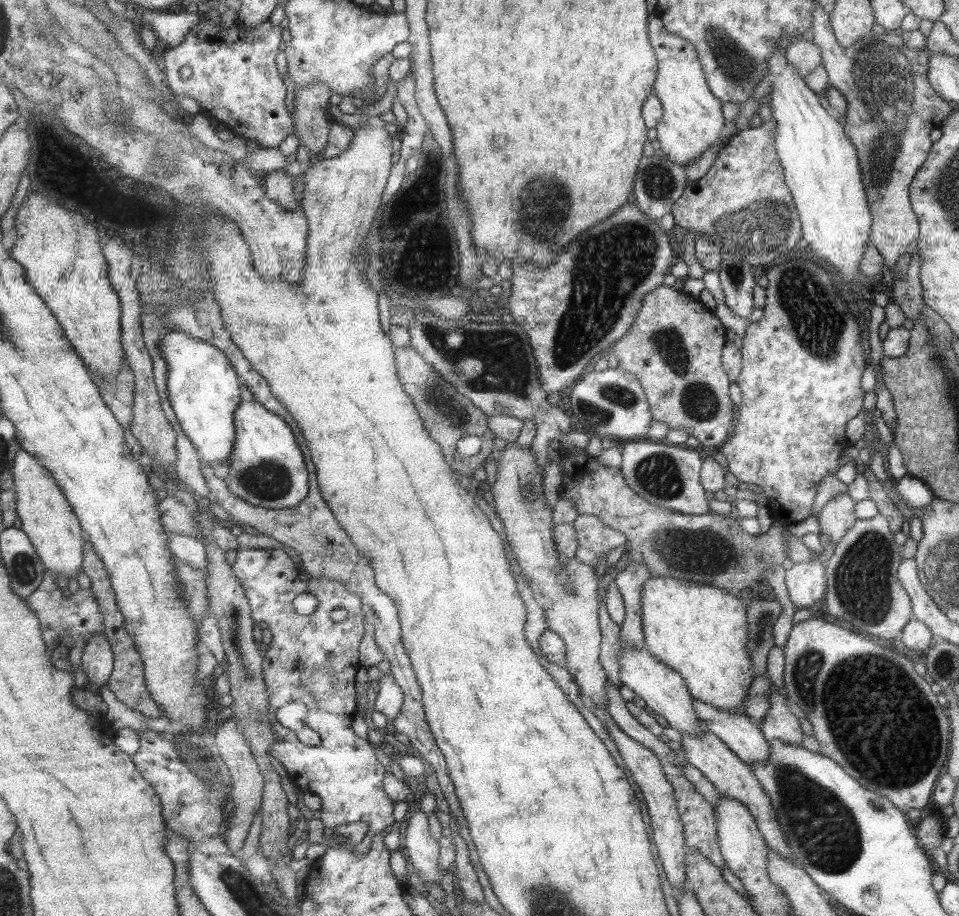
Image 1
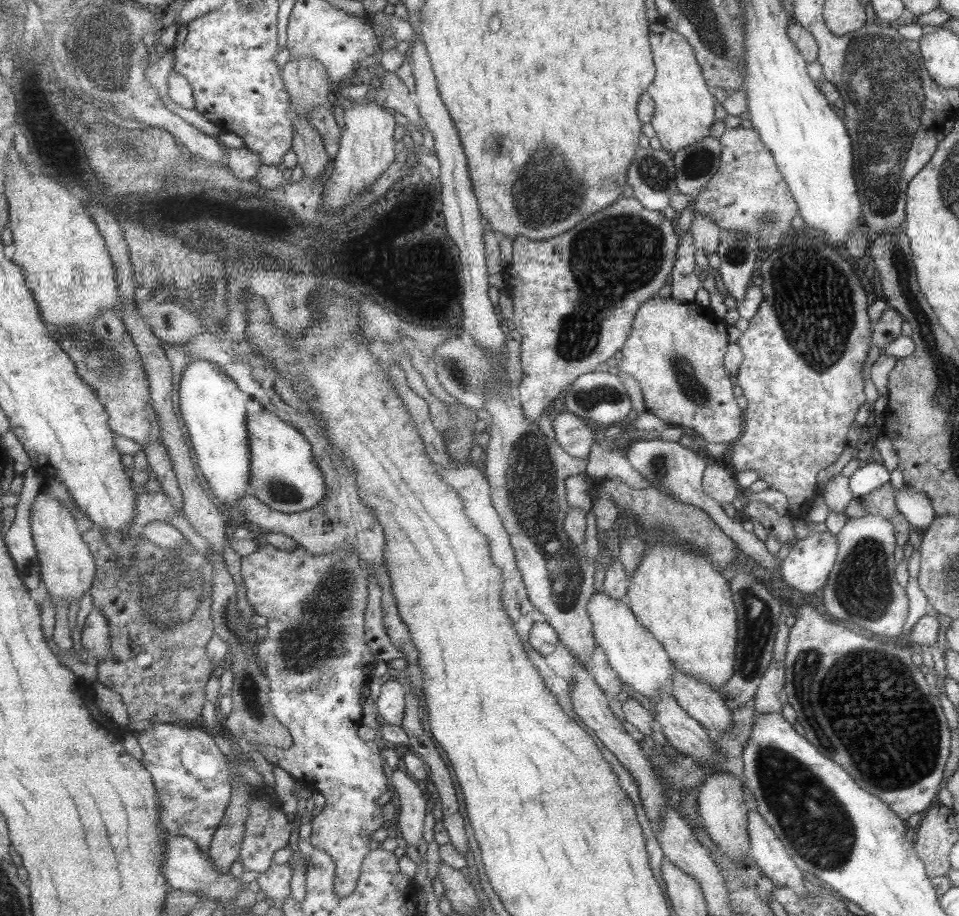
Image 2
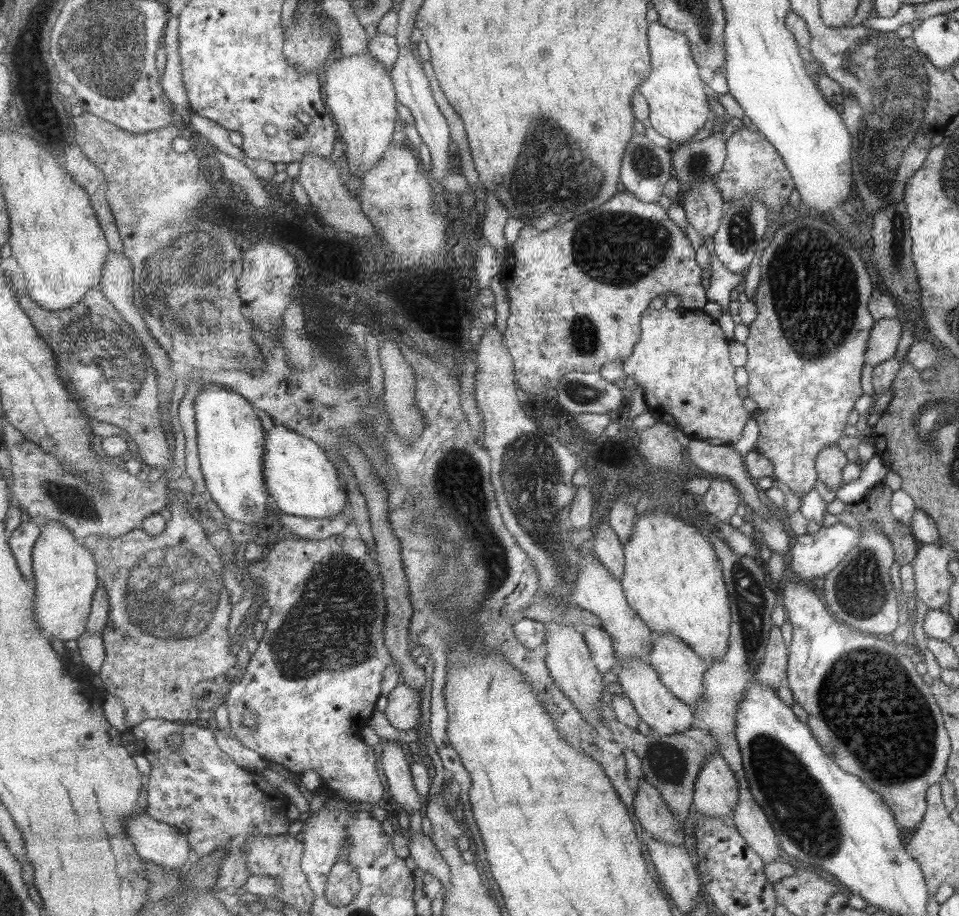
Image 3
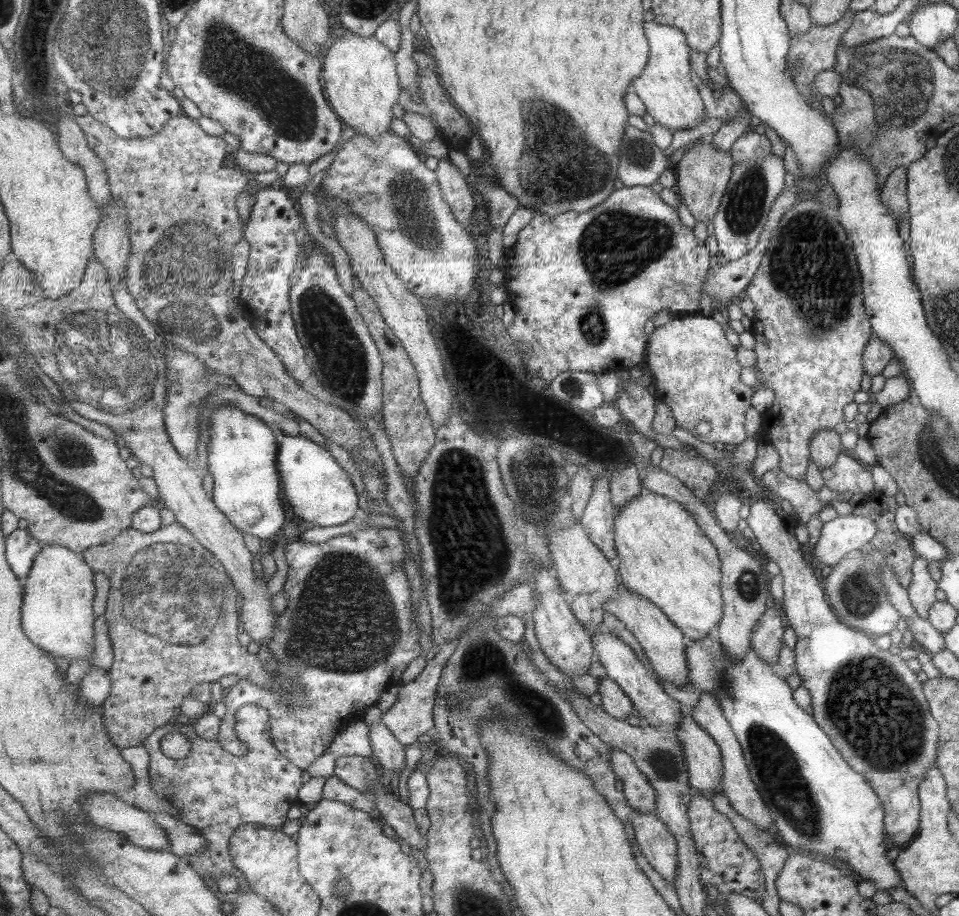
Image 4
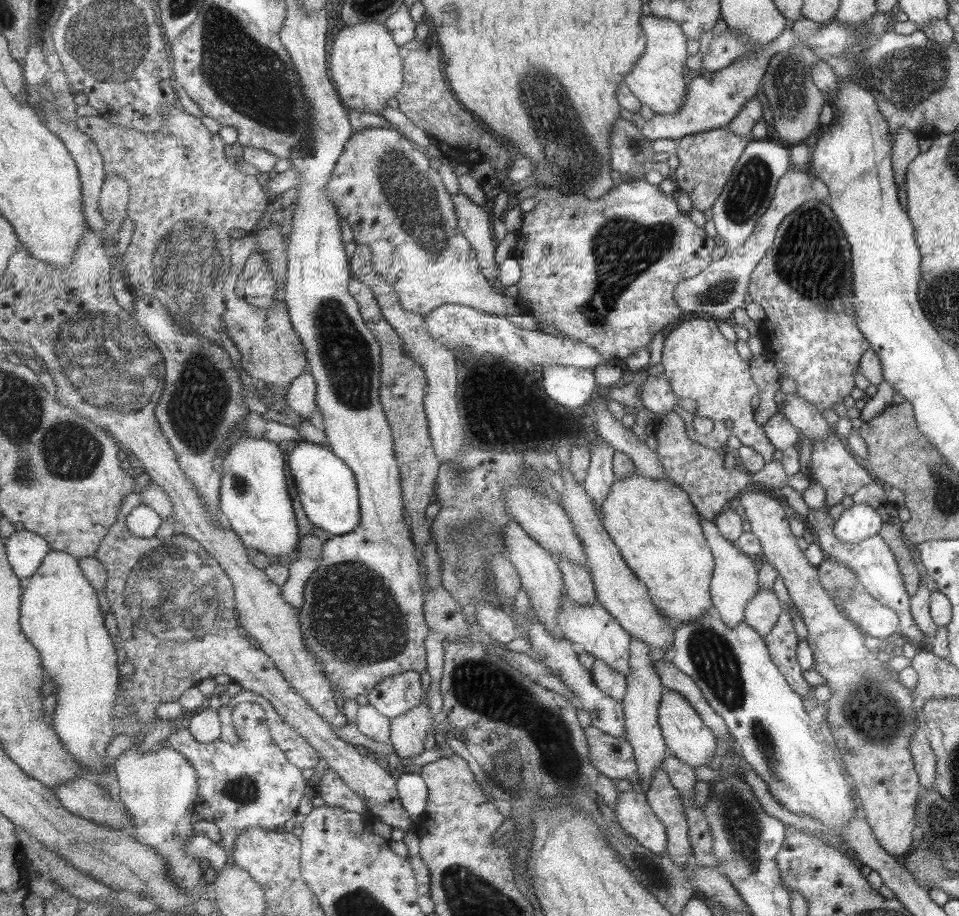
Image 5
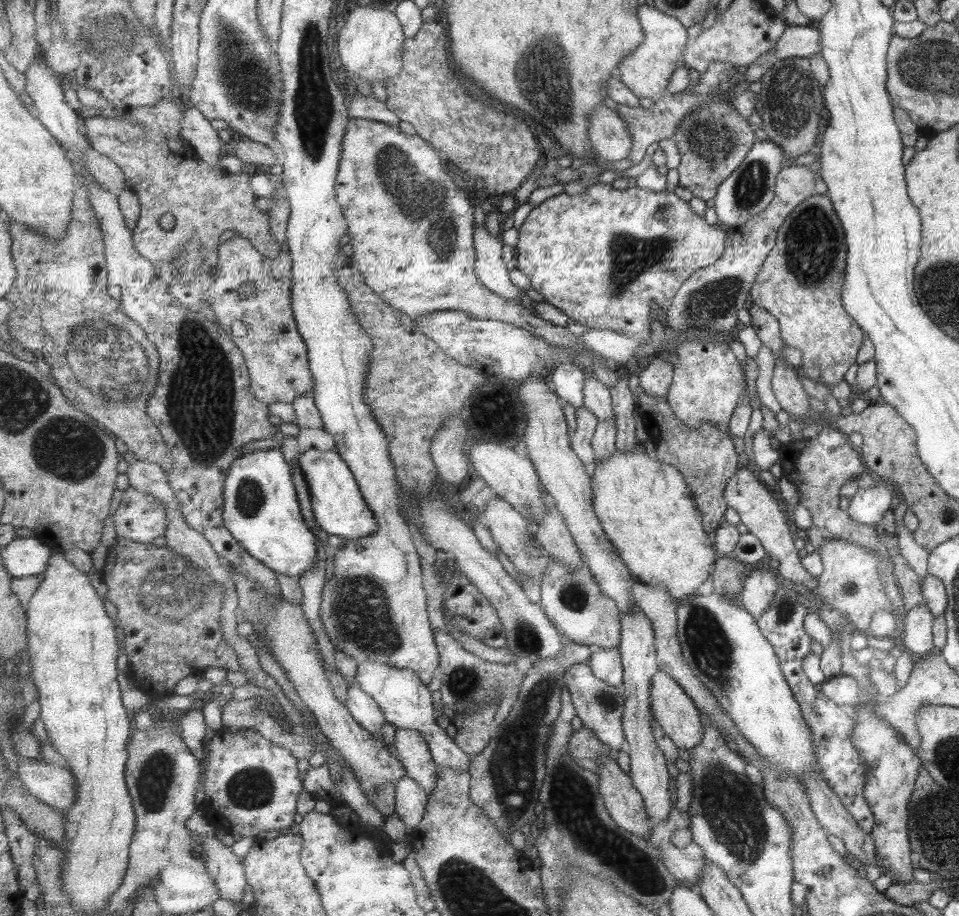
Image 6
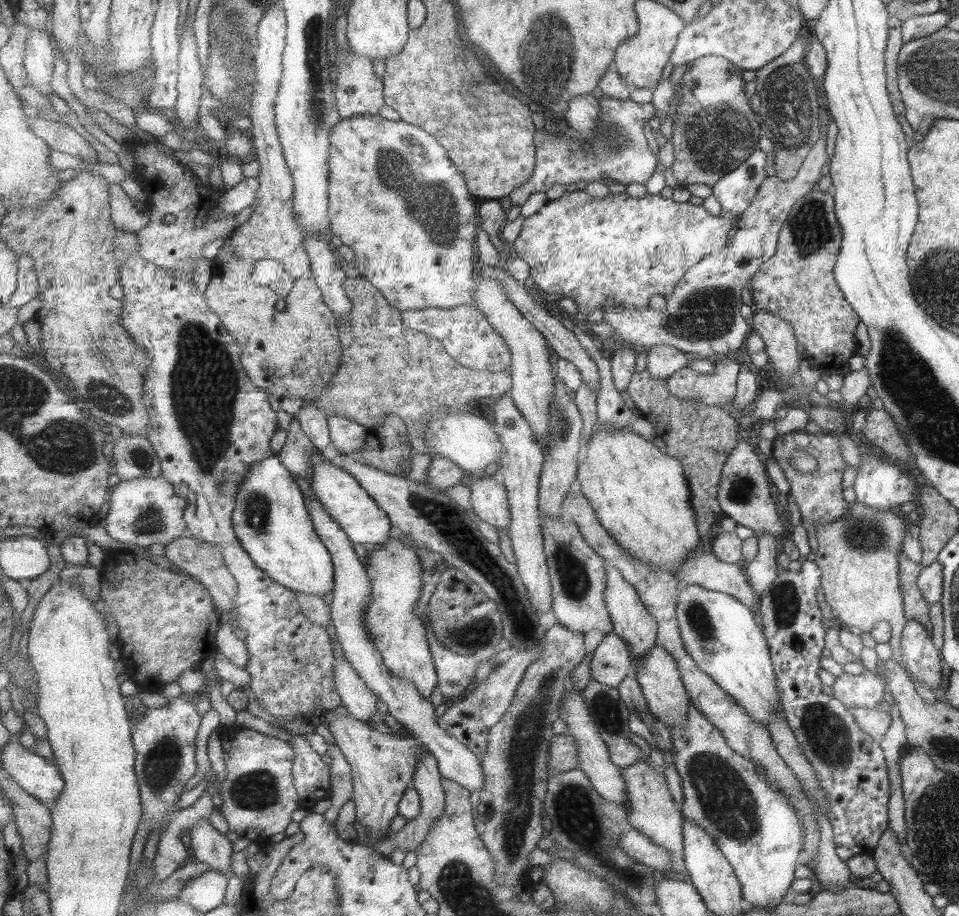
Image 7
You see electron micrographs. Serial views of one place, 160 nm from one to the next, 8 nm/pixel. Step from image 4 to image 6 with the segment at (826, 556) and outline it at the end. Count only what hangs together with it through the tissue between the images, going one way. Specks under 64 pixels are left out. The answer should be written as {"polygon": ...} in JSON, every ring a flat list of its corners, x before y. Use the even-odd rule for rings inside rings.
{"polygon":[[876,478,877,487,858,489,849,499,846,513,853,522,863,525,879,523,884,512,889,510,891,498,895,497,895,488,885,480]]}

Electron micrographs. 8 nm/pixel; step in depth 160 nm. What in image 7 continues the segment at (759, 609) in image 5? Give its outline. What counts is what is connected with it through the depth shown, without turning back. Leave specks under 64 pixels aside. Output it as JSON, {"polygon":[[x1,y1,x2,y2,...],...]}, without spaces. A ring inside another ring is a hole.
{"polygon":[[762,532,756,538,758,551,755,558,747,563,745,576,752,591,760,598,780,571,778,564,775,564,775,554,780,552,780,548,775,548,775,539,779,538,768,532]]}

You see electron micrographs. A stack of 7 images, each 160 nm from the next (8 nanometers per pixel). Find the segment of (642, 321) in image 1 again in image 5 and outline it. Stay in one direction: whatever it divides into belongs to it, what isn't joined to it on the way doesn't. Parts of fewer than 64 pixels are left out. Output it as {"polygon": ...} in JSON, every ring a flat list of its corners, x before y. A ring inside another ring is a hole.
{"polygon":[[689,320,681,322,677,328,670,329,662,344,660,362,671,392,677,398,694,400,696,413,702,418,709,418,714,424,713,430,707,434,695,433,691,427,693,415,678,405,673,405,672,411,684,421,684,430,690,441,716,450,725,446,728,436,733,435,741,446,752,448,765,463,772,461,775,448,765,436,762,427,753,422,753,408,749,406,749,400,758,394,758,386,751,382,750,370,738,355,734,344,725,340,719,333,715,320],[727,419,731,420,731,427,725,427,723,424]]}

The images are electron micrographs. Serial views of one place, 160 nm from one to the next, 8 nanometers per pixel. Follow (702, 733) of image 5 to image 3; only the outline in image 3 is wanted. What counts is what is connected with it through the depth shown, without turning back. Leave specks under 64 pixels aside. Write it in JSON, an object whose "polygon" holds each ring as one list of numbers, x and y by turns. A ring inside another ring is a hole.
{"polygon":[[712,754,701,766,692,792,692,804,701,817,731,822,737,794,736,775,724,759]]}

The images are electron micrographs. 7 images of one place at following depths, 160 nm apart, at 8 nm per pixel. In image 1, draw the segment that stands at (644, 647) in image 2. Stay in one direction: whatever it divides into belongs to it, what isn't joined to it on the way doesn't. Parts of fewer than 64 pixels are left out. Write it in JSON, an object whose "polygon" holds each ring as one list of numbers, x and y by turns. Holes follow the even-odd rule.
{"polygon":[[621,634,617,638,615,648,622,684,639,695,646,708,652,711,664,725,675,729,679,734,699,737,705,728,699,722,696,712,693,712,692,696,681,677,669,669,669,666,657,661,657,658,652,656,652,653,647,652,645,648,624,644]]}

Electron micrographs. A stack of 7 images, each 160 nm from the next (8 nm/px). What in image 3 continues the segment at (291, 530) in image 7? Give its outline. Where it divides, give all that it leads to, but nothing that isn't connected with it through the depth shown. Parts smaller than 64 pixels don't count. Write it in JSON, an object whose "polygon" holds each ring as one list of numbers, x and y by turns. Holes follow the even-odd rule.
{"polygon":[[219,383,206,384,195,399,195,420,198,430,198,449,205,476,207,493,219,506,227,520,236,520,254,526,263,522,267,514,267,498,270,497,265,484,264,454,266,432,255,414,253,405,241,394]]}

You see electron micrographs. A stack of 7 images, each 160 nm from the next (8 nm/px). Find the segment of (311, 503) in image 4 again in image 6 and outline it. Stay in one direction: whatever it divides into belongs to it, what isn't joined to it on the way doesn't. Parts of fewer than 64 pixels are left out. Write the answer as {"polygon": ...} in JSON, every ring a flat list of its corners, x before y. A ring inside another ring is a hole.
{"polygon":[[307,449,298,461,311,490,316,519,323,531,352,541,371,536,379,528,374,512,361,492,360,484,350,466,336,450]]}

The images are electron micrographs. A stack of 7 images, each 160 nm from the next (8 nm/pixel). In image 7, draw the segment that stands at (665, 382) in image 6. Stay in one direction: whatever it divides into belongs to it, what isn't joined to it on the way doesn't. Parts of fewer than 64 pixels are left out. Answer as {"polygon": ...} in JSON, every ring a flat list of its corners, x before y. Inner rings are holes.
{"polygon":[[658,344,646,352,646,371,652,378,668,379,676,370,685,367,689,354,672,346]]}

